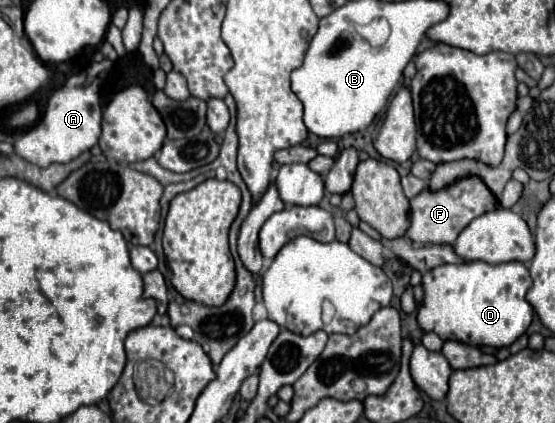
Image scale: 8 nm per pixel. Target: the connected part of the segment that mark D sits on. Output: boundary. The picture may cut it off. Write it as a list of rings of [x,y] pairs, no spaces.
[[[484,261],[440,265],[422,275],[424,301],[416,309],[416,319],[424,333],[436,333],[444,341],[454,339],[466,345],[488,345],[496,349],[510,347],[532,323],[534,309],[526,301],[530,287],[530,271],[520,261],[500,265]]]

